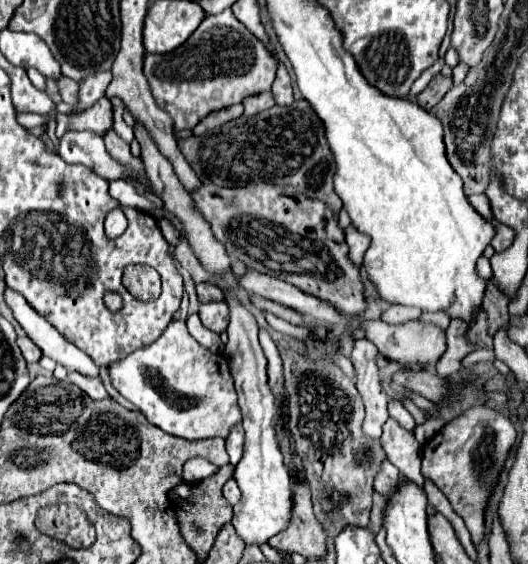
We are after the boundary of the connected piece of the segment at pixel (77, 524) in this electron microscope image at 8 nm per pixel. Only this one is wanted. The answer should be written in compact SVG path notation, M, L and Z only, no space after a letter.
M73 504L41 508L37 528L73 548L89 548L95 542L95 528L89 524L87 514Z

